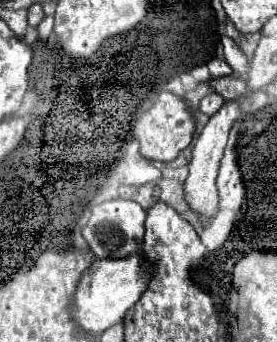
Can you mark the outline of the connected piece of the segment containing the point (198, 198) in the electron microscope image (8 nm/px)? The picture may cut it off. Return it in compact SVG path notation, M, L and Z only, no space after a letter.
M227 100L221 110L217 114L213 114L207 122L207 126L201 130L197 144L193 148L193 156L189 162L189 176L185 180L185 194L189 194L191 200L191 208L195 212L199 212L201 216L211 216L213 212L217 212L217 186L215 186L215 178L217 178L217 170L219 170L219 160L223 158L223 148L227 146L227 136L231 126L235 124L237 118L241 118L241 106L237 100Z

